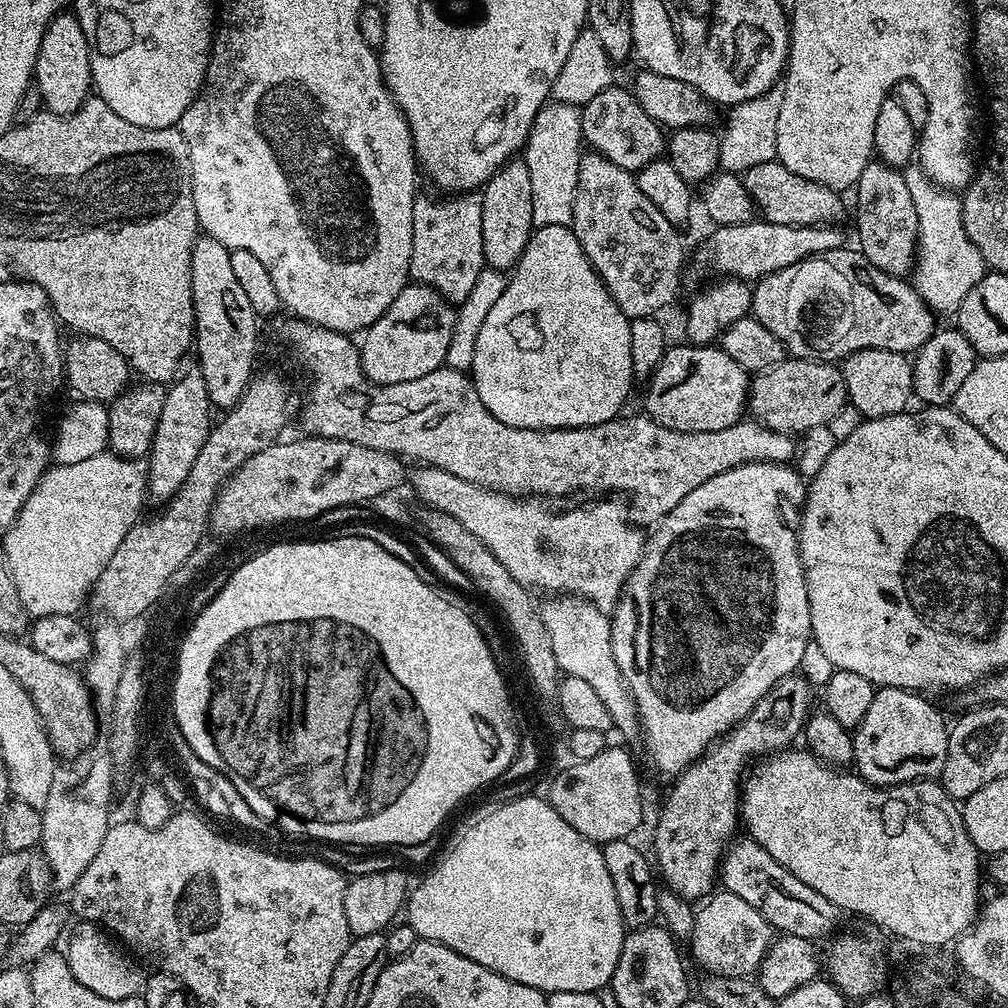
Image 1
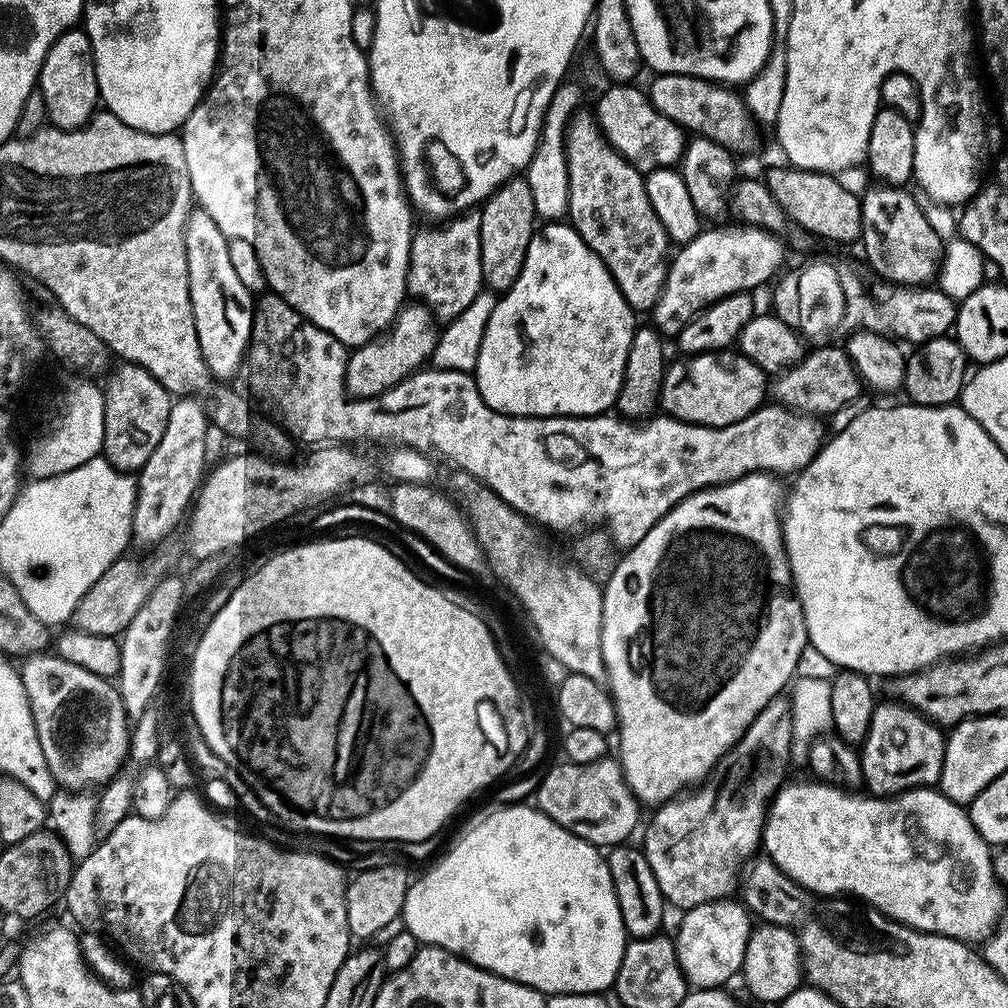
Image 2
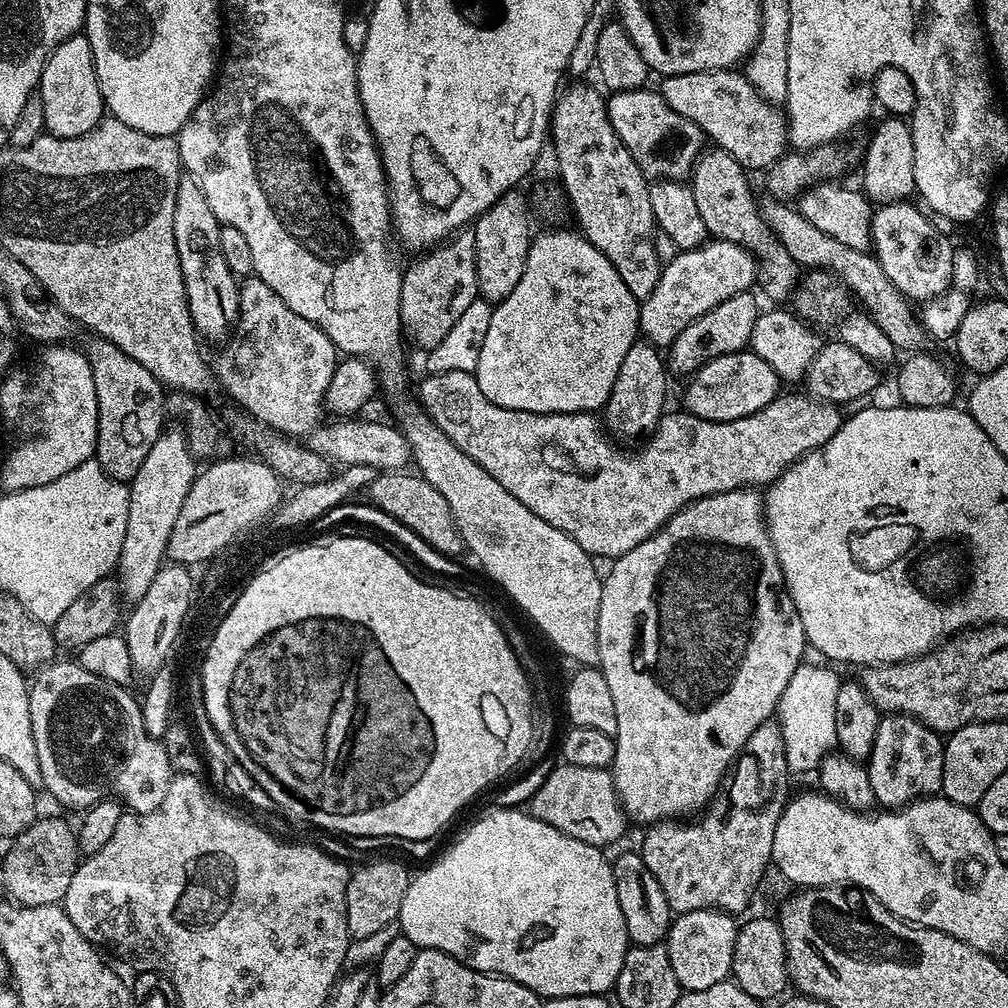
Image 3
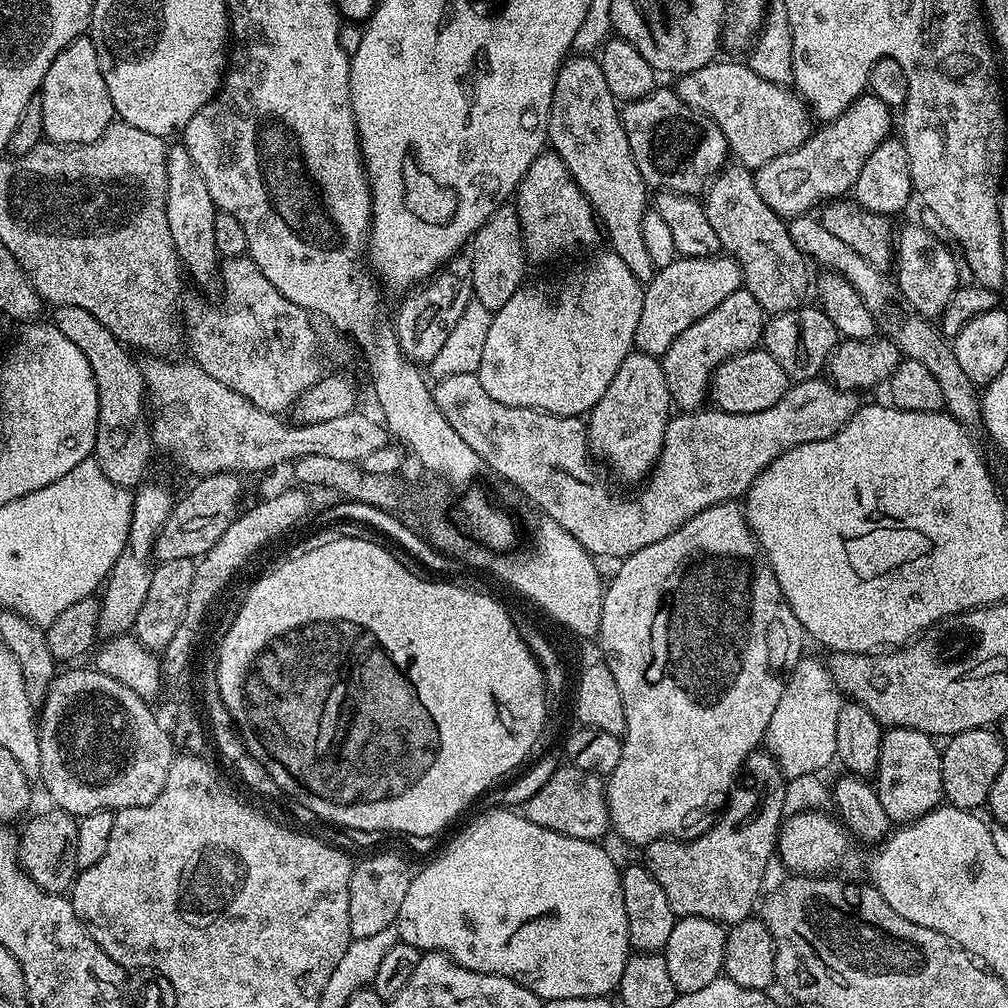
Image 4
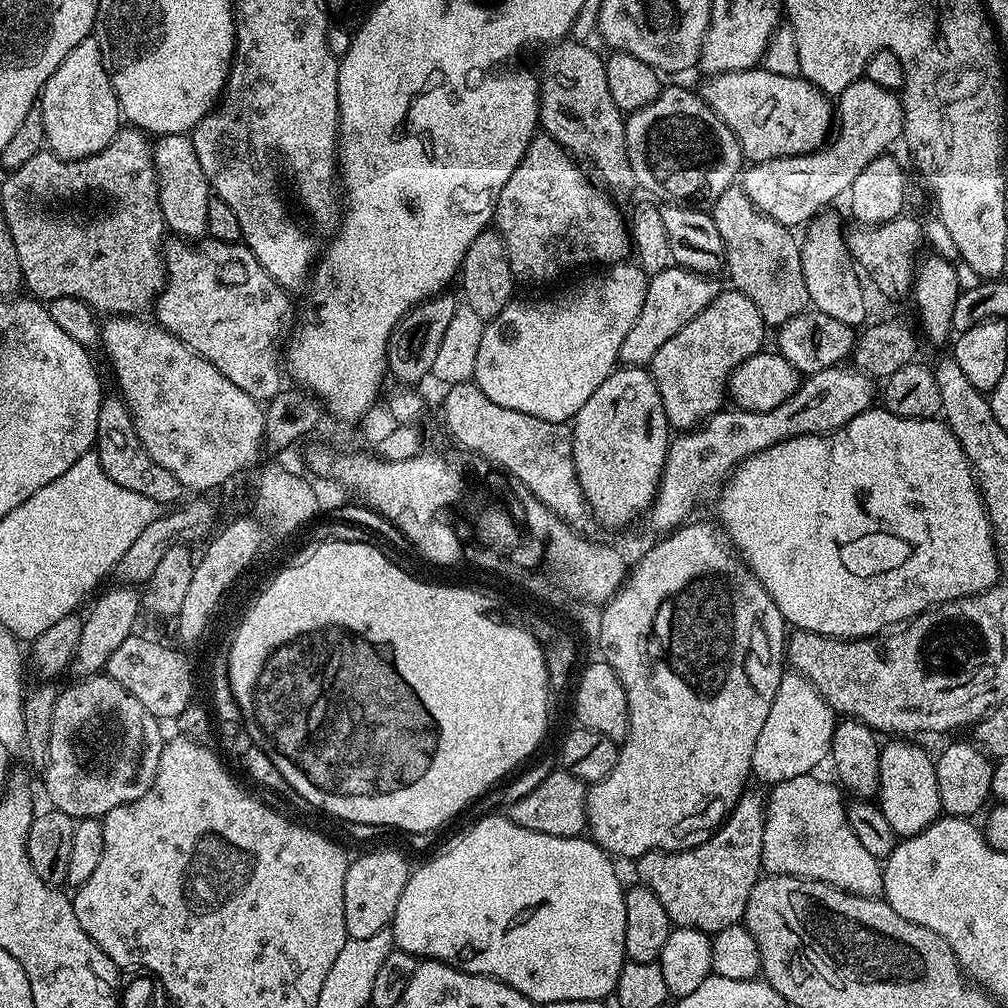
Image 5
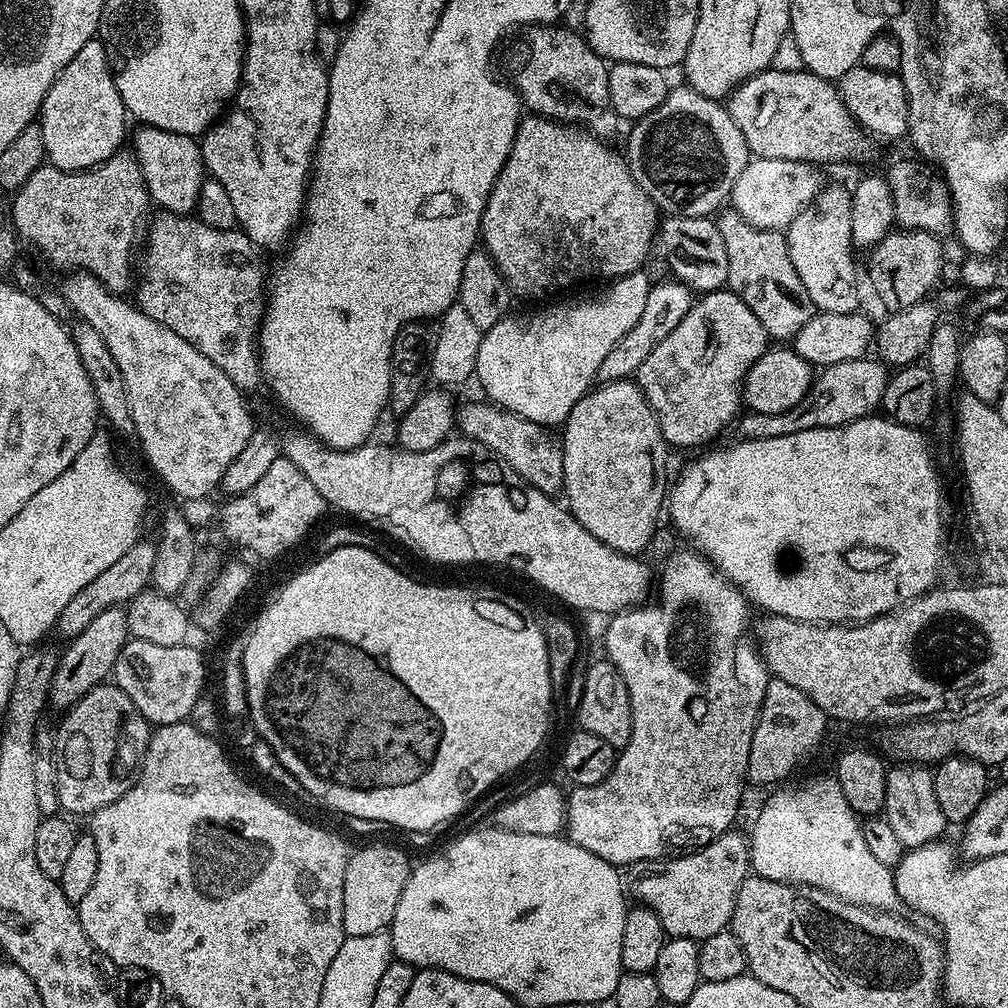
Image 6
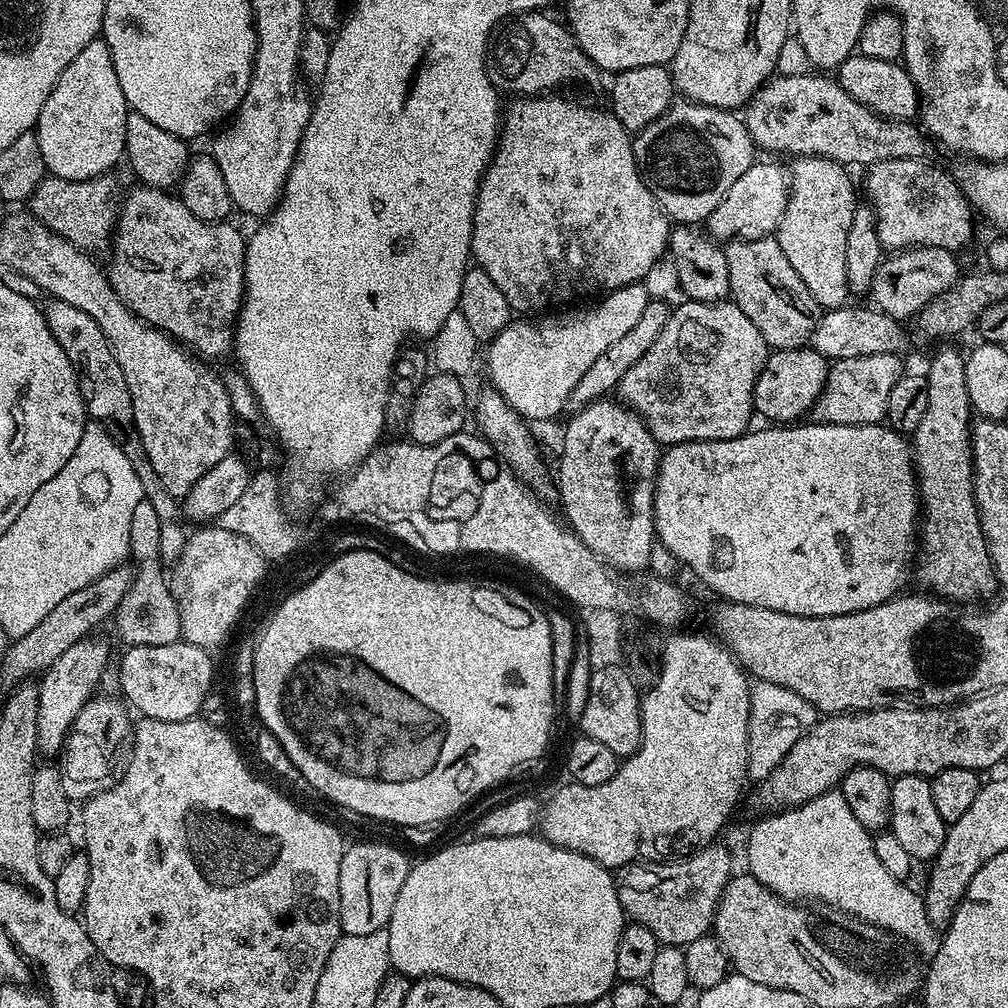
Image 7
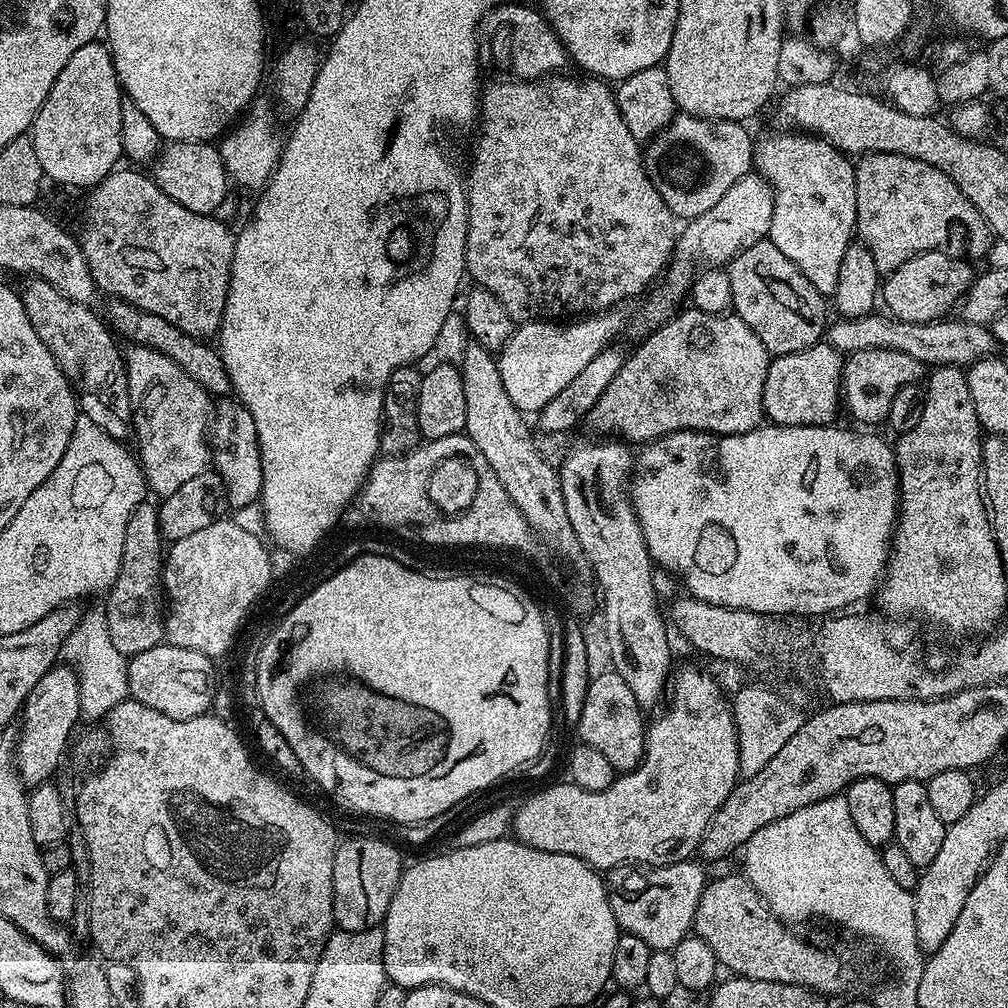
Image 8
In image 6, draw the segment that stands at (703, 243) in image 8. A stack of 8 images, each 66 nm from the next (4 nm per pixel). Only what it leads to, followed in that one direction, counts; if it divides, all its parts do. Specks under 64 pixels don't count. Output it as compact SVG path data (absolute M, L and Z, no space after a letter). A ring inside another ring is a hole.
M782 158L749 159L746 170L738 174L738 182L732 187L731 207L750 226L771 232L786 230L819 194L822 181L816 172L819 171L813 165L795 164Z

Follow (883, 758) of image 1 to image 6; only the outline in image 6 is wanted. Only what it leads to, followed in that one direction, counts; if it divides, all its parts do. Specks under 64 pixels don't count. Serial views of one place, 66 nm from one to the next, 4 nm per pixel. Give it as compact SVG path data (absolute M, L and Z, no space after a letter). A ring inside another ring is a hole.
M896 762L893 765L886 774L886 798L882 815L886 822L890 822L898 842L902 842L902 846L907 850L941 839L945 835L944 828L949 827L949 822L942 814L942 806L938 806L938 798L934 794L933 769L907 762Z

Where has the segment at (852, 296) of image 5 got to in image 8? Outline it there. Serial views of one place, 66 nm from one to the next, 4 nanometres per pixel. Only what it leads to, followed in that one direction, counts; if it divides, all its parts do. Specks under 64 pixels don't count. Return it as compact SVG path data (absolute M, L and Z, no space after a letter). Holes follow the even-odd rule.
M784 130L768 136L754 148L754 168L772 187L774 210L770 218L767 239L772 241L825 298L836 295L838 270L849 244L853 243L856 230L856 169L853 161L845 153L839 152L833 144L811 134L801 134L796 130Z

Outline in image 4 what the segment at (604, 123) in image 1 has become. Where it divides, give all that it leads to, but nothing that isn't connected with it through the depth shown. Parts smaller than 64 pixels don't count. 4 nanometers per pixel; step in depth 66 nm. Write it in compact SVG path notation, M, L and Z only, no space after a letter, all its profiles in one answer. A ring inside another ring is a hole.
M657 87L656 91L651 92L646 98L625 103L622 119L630 150L634 154L634 162L638 162L638 170L649 189L699 197L707 189L712 177L725 167L729 159L728 143L722 130L718 130L718 126L709 116L686 106L671 87Z

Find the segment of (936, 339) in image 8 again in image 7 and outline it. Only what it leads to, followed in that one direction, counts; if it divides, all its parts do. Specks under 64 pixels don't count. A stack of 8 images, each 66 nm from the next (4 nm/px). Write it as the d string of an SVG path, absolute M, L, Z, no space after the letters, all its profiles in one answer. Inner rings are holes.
M875 306L852 307L834 308L821 315L810 341L811 347L815 348L818 354L822 354L829 362L835 362L842 358L862 358L866 354L903 353L906 328L901 321L886 315Z

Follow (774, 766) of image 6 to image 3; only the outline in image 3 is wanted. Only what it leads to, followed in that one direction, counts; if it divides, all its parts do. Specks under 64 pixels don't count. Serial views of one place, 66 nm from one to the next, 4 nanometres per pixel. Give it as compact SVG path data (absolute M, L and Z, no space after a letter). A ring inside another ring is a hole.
M800 663L790 674L786 690L782 690L780 704L774 713L782 730L782 742L786 750L789 773L812 772L820 767L822 758L837 747L834 730L834 702L838 698L841 677L836 677L835 667L820 664Z

